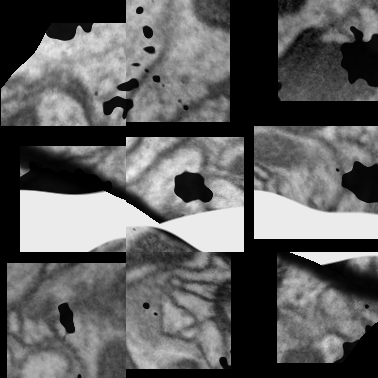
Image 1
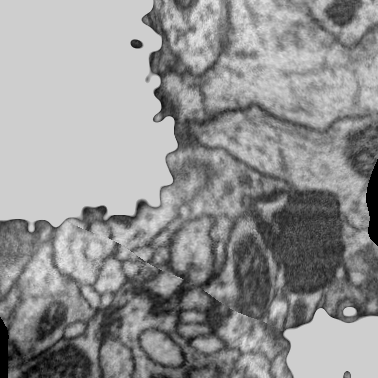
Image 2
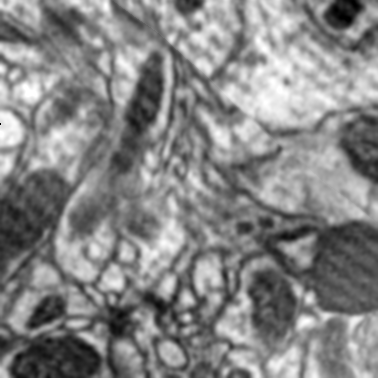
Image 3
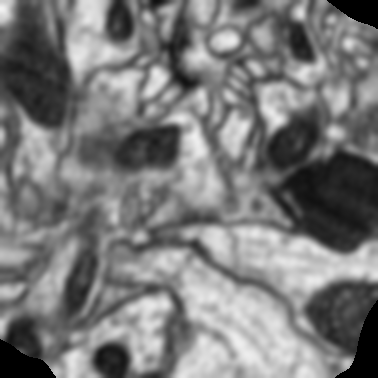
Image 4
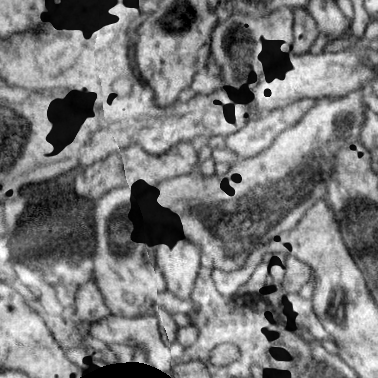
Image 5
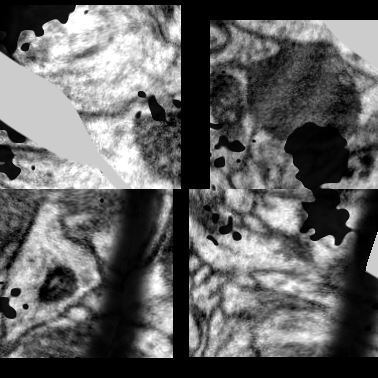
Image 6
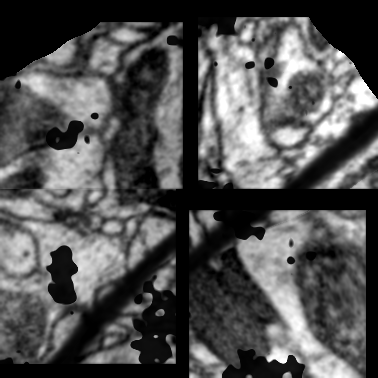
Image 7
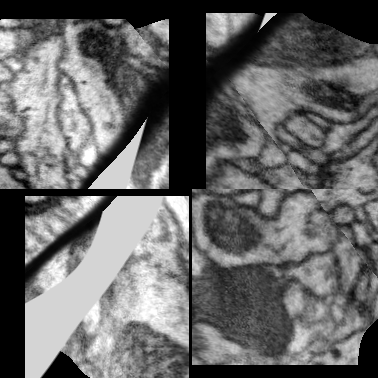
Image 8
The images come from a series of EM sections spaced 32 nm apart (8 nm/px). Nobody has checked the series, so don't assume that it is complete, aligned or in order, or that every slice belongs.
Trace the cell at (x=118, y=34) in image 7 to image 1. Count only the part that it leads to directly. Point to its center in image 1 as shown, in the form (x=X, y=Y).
(x=14, y=323)

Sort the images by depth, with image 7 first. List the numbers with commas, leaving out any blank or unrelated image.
7, 8, 5, 1, 6, 4, 2, 3

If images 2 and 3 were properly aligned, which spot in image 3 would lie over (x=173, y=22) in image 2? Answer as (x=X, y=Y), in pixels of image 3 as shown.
(x=172, y=22)

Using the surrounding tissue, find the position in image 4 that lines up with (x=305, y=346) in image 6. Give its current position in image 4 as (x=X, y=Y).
(x=84, y=164)

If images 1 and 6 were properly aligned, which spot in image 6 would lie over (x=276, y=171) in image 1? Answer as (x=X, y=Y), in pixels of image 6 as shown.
(x=156, y=264)

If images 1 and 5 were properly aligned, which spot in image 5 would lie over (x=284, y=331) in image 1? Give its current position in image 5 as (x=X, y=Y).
(x=298, y=344)

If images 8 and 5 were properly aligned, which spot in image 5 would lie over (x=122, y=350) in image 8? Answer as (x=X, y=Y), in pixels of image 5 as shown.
(x=1, y=117)

